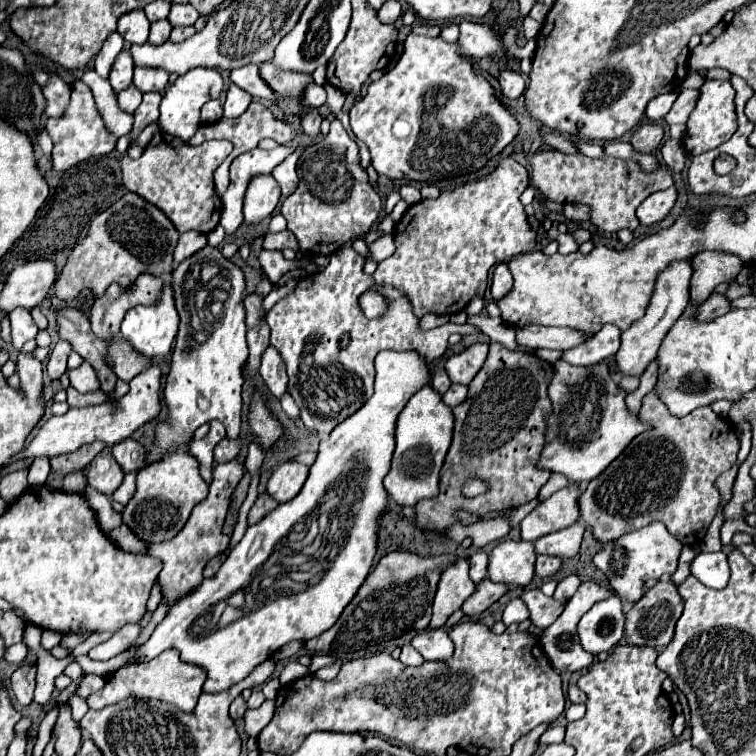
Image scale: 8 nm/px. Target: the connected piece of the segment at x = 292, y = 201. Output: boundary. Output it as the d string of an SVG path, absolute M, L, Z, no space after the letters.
M331 121L329 135L305 149L299 159L299 187L281 203L287 229L295 233L299 249L311 255L331 255L341 245L365 235L381 213L381 197L371 187L367 171L359 161L359 147L343 129L341 121Z

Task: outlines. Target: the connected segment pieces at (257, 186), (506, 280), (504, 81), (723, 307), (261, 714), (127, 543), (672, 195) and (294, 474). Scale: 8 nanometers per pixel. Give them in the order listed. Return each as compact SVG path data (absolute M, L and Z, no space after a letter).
M271 175L253 177L245 193L245 205L243 205L245 223L253 225L267 219L275 211L279 195L281 195L279 185Z
M499 263L493 271L493 281L491 281L491 295L495 301L501 301L507 297L507 293L513 289L513 277L507 269L507 263Z
M503 69L499 71L499 85L505 97L509 99L517 99L523 91L525 91L525 79L521 73L513 71L513 69Z
M711 293L709 295L709 299L701 305L701 309L697 311L697 317L701 319L701 321L709 321L709 319L715 319L715 317L719 317L719 315L725 315L727 311L731 311L733 307L731 307L731 301L723 295L723 293Z
M265 701L259 709L247 709L247 713L245 713L245 731L251 737L257 737L263 731L263 727L271 721L273 711L275 711L275 701Z
M121 525L119 529L109 531L107 537L111 541L115 541L115 545L119 545L121 549L127 549L133 553L141 553L149 547L145 541L139 541L139 537L135 537L135 533L131 533L131 529L127 529L127 525Z
M675 187L655 191L653 195L649 195L637 209L637 217L639 217L641 225L653 225L653 223L663 221L667 217L667 213L671 211L671 207L675 205L675 199L677 199Z
M287 461L283 465L279 465L271 479L267 481L267 495L273 497L277 503L285 503L291 501L303 487L305 479L307 479L307 465L295 463L295 461Z

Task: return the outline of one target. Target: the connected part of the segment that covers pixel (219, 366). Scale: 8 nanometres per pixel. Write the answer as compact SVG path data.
M207 245L173 271L171 287L181 323L173 345L173 365L163 391L167 421L157 427L157 445L161 453L149 451L147 463L189 443L197 425L207 423L207 419L219 419L227 429L227 439L237 439L241 433L241 367L247 359L243 305L243 297L247 295L245 275L219 247Z

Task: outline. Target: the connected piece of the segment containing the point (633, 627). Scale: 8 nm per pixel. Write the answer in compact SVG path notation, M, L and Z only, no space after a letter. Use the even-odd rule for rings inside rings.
M659 579L651 589L645 591L645 595L635 601L635 605L627 611L627 623L625 623L625 635L627 641L633 645L649 645L655 649L663 649L669 645L673 637L673 629L677 619L683 611L683 597L677 591L677 585L671 579Z

